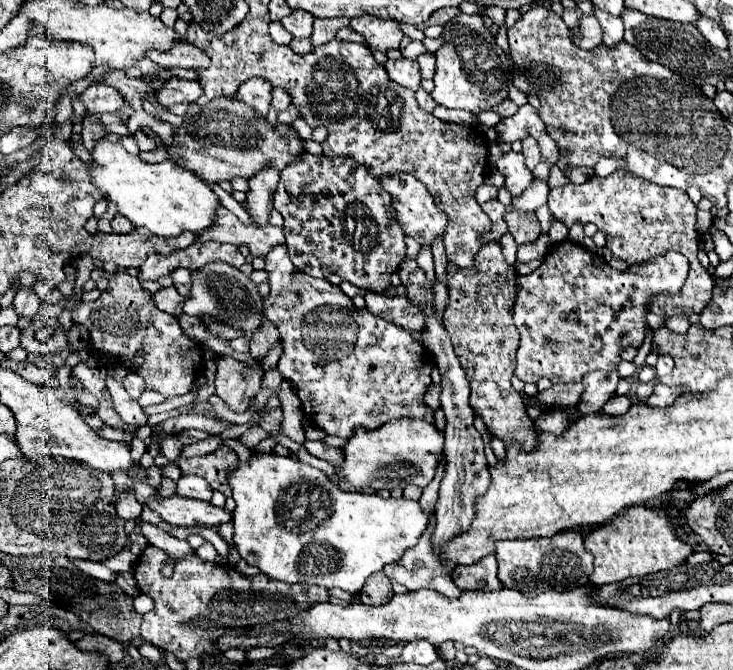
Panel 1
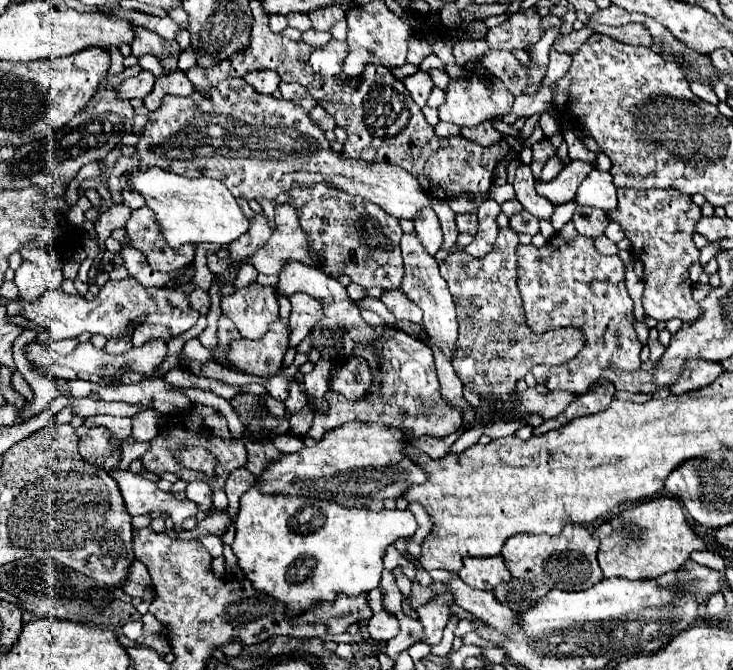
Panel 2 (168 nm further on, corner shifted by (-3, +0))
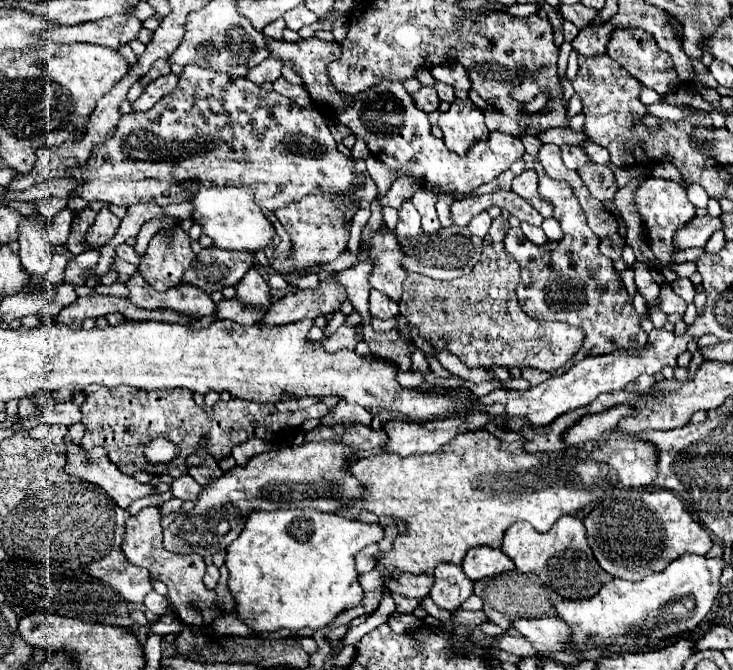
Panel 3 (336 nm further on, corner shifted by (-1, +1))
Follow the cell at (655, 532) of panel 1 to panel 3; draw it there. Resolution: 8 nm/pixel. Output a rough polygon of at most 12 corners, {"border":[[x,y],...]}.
{"border":[[614,490],[584,518],[598,564],[628,582],[710,532],[672,492]]}

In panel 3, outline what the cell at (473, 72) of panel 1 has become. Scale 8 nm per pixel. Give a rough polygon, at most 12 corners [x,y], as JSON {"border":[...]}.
{"border":[[454,100],[440,114],[446,148],[464,156],[488,140],[484,112]]}

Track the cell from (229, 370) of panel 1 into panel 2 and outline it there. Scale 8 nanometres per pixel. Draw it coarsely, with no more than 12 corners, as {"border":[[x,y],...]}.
{"border":[[274,321],[262,341],[232,341],[234,371],[272,377],[286,355],[290,327]]}

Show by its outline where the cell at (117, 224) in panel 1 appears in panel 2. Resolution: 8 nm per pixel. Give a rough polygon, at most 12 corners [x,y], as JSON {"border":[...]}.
{"border":[[114,203],[96,223],[104,243],[114,229],[124,227],[132,209]]}

